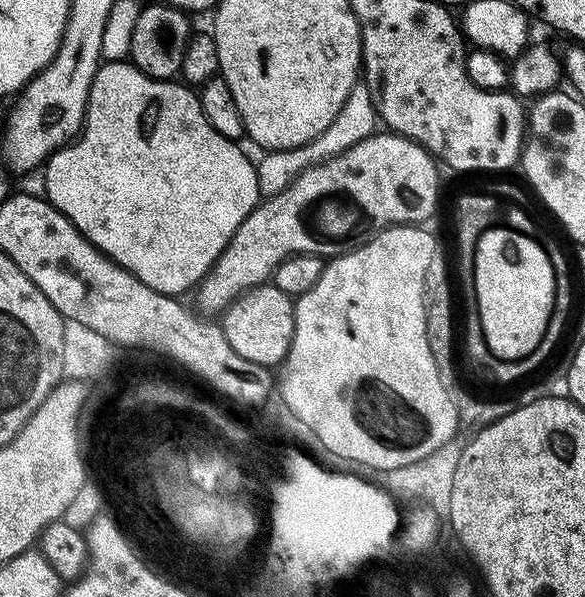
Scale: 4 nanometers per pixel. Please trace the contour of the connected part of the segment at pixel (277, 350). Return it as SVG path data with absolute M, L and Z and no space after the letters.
M274 285L255 287L246 291L221 315L221 326L225 333L225 341L245 357L245 361L253 361L268 369L282 364L287 358L293 333L295 332L295 304L292 296L281 293Z

